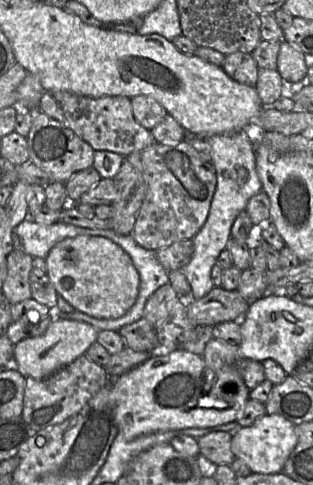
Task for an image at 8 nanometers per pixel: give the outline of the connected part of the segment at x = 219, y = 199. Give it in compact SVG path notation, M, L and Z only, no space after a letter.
M246 131L213 135L207 140L212 148L211 163L216 169L217 186L207 220L192 238L193 257L186 266L180 269L191 286L190 301L204 297L213 289L211 271L220 253L227 249L234 221L245 210L249 199L263 190L256 171L255 145Z

